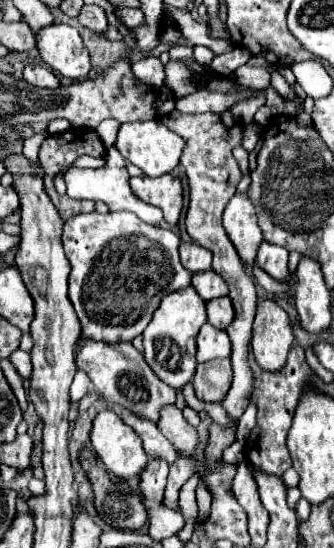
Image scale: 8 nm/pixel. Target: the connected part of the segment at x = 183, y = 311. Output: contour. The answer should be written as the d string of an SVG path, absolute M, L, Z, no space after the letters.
M192 285L162 299L142 337L146 363L166 385L180 391L186 383L192 381L196 369L196 335L206 321L206 301L196 293Z

